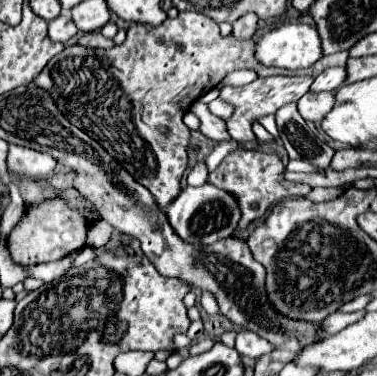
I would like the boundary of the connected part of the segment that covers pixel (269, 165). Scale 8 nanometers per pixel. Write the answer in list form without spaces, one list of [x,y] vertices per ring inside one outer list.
[[[239,149],[235,153],[227,155],[221,161],[221,165],[209,173],[209,183],[213,183],[215,187],[221,187],[237,197],[239,207],[241,207],[239,229],[243,229],[251,221],[261,217],[275,201],[281,201],[283,197],[291,197],[291,195],[303,197],[309,193],[307,185],[287,185],[287,181],[283,181],[283,177],[281,177],[283,171],[285,171],[285,165],[279,161],[277,155],[261,153],[255,149]]]

